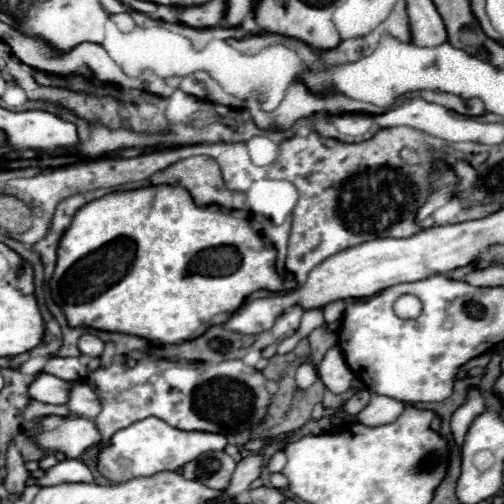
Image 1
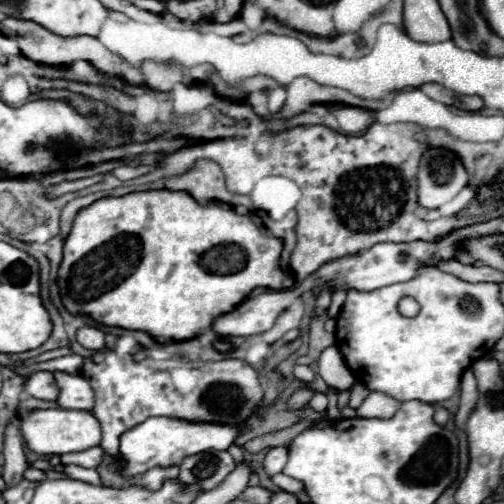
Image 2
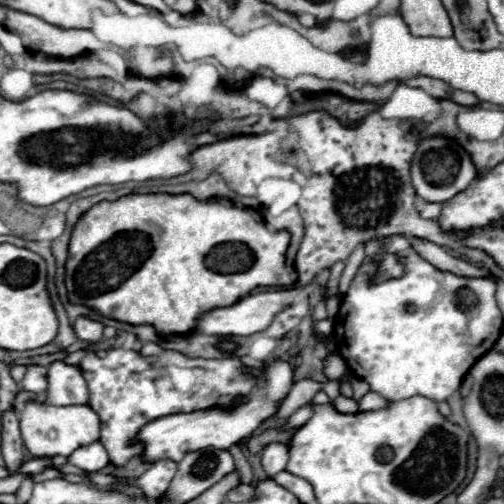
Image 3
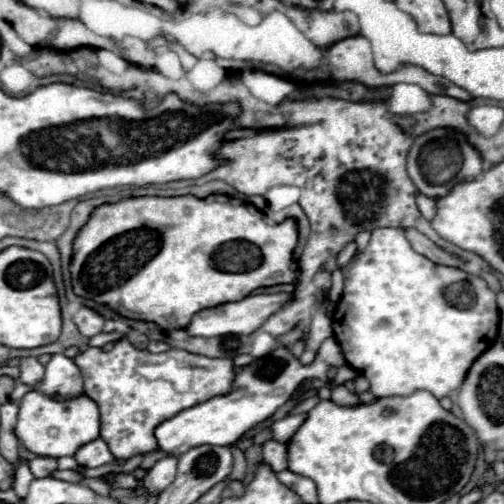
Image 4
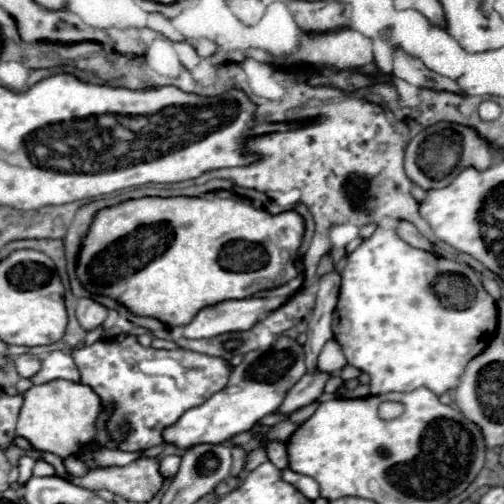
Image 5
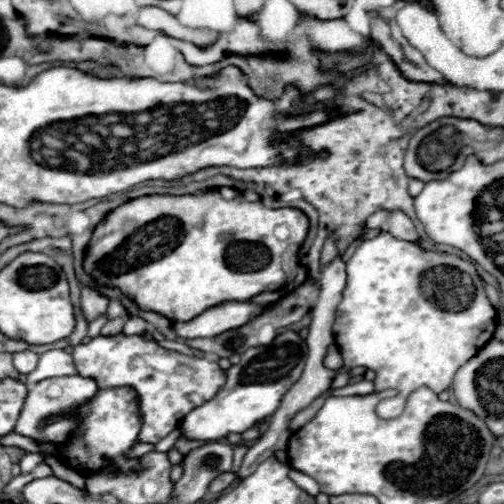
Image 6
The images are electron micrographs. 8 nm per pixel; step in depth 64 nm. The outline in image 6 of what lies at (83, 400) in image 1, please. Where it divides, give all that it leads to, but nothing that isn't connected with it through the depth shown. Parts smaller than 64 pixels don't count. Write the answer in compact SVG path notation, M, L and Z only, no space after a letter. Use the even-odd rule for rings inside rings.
M48 350L48 352L40 354L38 366L26 376L26 382L36 384L44 378L70 376L72 372L76 372L76 368L72 364L72 356L66 350Z

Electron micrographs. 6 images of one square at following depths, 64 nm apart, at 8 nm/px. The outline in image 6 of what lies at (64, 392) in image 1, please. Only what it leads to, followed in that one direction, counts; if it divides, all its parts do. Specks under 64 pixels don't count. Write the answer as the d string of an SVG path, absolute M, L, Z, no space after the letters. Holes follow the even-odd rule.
M24 350L24 352L16 352L14 354L14 366L20 374L28 374L36 368L38 364L38 354L34 354L32 350Z

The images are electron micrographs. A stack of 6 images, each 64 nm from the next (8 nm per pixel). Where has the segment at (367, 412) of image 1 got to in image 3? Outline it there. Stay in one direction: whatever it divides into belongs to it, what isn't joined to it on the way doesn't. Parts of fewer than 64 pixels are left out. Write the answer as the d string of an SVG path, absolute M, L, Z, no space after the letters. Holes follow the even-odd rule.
M368 392L360 400L360 410L376 410L376 408L384 408L386 404L388 404L388 400L384 400L382 396L376 396L376 392Z

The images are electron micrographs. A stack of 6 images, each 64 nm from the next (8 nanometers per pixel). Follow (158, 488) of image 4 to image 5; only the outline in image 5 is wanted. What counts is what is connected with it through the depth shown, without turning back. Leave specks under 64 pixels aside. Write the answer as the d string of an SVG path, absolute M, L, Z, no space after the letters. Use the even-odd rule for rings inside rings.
M164 456L160 468L164 468L164 476L168 478L178 472L178 466L180 466L180 456Z

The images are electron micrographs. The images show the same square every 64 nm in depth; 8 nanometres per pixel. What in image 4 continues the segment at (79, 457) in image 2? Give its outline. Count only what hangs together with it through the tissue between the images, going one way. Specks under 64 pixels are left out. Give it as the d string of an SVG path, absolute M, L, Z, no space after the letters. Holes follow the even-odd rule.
M96 438L96 440L84 444L74 454L74 458L84 468L98 468L98 466L104 466L104 464L124 464L126 462L126 460L114 458L114 454L110 452L110 448L106 446L106 442L102 438Z

